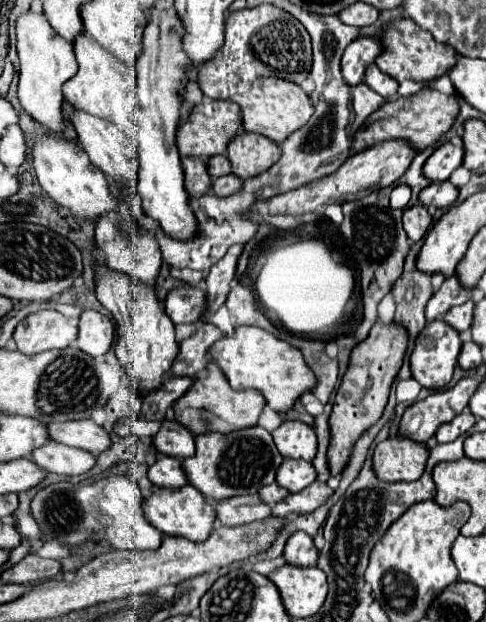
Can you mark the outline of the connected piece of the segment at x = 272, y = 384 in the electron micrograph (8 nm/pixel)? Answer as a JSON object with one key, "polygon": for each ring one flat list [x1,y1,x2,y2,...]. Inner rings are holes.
{"polygon":[[236,327,234,337,224,337,210,349,212,359,222,367,232,389,258,389,274,411,288,413,294,403,316,387,316,377,306,365,300,349,258,327]]}

